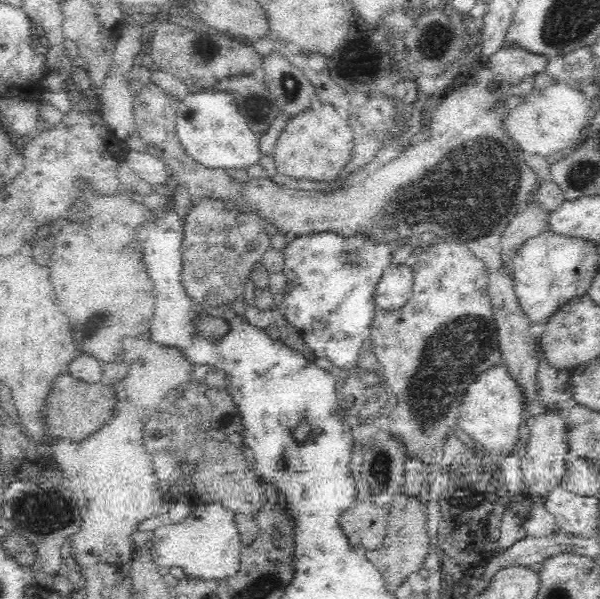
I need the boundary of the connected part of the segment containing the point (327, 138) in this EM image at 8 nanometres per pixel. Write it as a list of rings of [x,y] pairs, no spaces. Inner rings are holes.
[[[323,104],[318,110],[306,110],[291,116],[277,141],[274,164],[281,175],[289,179],[335,183],[344,167],[351,161],[354,147],[354,131],[347,119],[339,115],[339,109]]]

